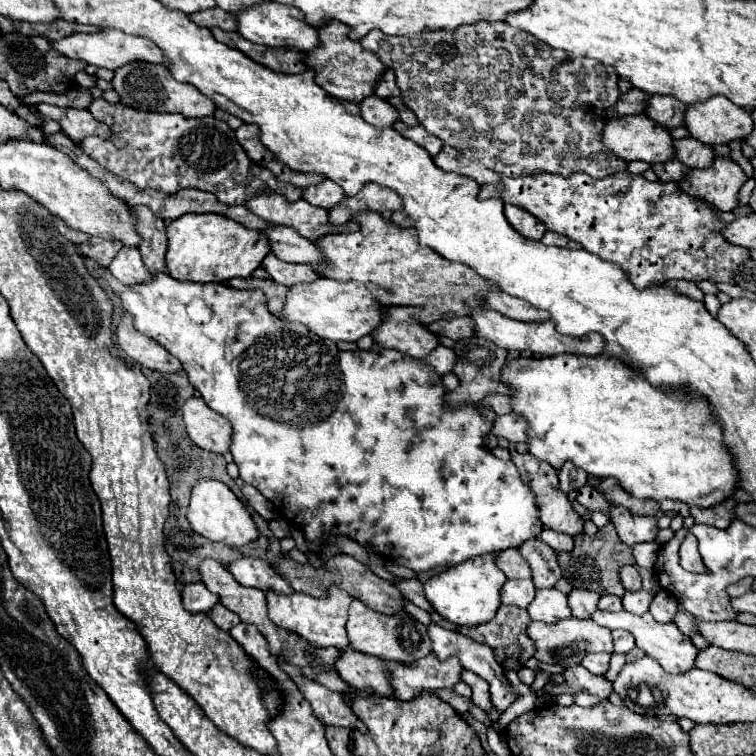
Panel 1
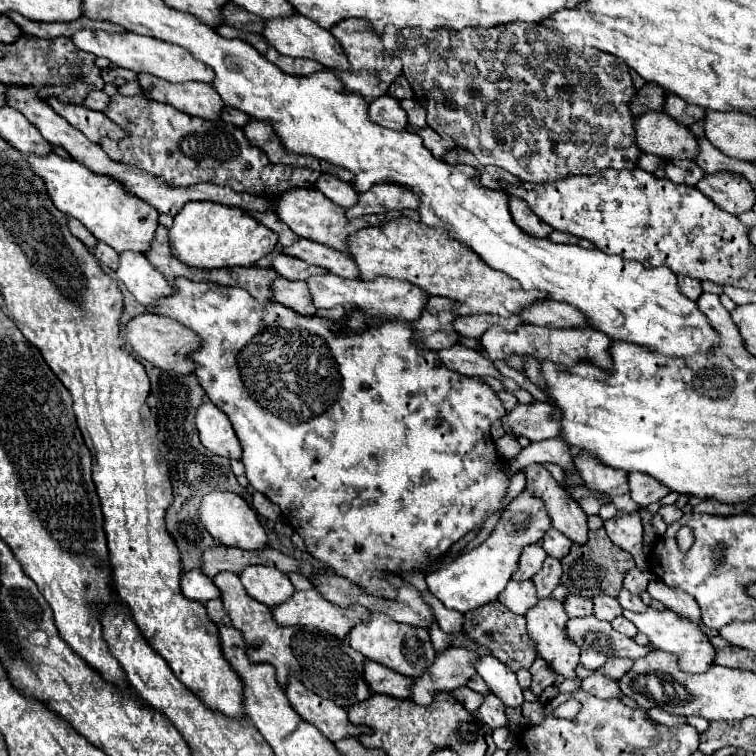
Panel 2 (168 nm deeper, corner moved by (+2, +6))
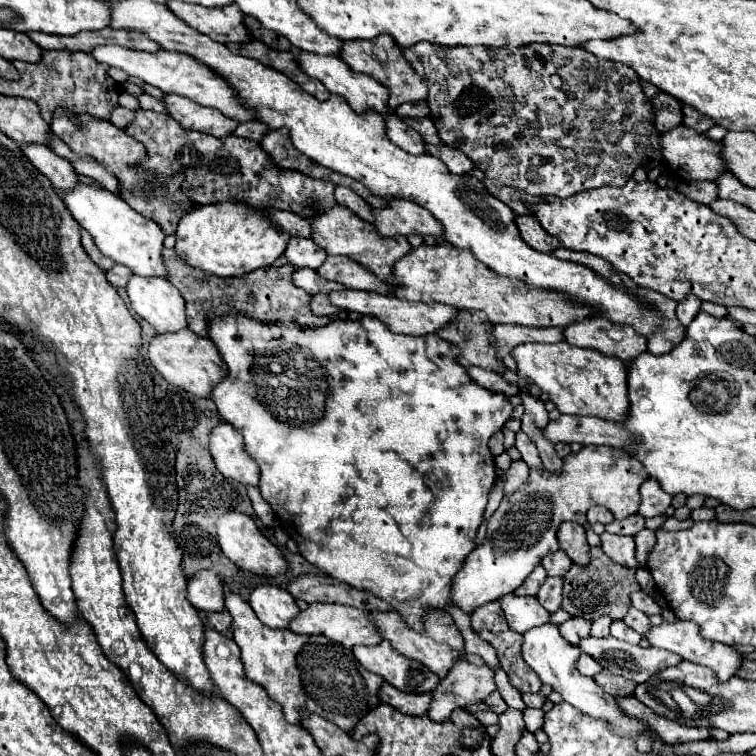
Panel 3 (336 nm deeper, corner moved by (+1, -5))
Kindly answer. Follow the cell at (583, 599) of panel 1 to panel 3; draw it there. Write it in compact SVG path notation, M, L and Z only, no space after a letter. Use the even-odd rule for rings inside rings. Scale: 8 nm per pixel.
M572 617L566 623L560 625L560 635L570 643L570 645L578 645L580 639L590 635L590 621L582 619L582 617Z

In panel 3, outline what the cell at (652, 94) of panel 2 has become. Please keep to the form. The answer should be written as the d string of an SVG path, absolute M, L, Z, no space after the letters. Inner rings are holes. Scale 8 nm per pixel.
M658 93L654 99L654 113L656 113L656 129L666 133L678 125L682 125L682 105L666 93Z

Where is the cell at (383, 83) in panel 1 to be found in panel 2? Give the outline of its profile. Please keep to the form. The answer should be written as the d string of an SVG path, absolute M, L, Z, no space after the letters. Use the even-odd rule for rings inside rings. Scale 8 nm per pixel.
M397 76L397 80L389 86L387 90L387 96L393 96L397 100L403 100L403 98L413 98L413 90L409 86L409 82L403 78L403 76Z

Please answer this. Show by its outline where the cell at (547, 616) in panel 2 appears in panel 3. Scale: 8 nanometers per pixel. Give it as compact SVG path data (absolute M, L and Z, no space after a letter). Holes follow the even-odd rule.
M546 623L546 625L540 625L540 627L526 631L524 633L524 645L522 645L522 657L538 673L542 683L546 683L554 691L558 691L566 703L574 705L584 715L588 715L592 719L606 721L610 725L610 731L614 731L614 735L622 735L624 739L638 739L640 735L656 737L656 731L650 729L646 723L642 723L642 719L630 719L628 715L622 715L622 711L618 711L616 699L612 695L606 695L594 683L592 677L584 677L582 673L576 671L574 663L580 657L580 649L566 643L566 639L558 633L556 625Z

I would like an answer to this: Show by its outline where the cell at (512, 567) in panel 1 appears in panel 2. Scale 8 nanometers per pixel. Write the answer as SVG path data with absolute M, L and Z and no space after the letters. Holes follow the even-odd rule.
M539 544L525 546L521 552L521 558L519 558L517 572L513 574L513 580L529 580L533 574L537 574L545 556L547 556L547 552Z

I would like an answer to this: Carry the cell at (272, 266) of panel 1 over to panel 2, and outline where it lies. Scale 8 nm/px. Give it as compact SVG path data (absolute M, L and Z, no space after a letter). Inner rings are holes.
M285 254L275 256L275 260L273 260L273 270L275 270L279 276L287 278L287 280L307 280L307 278L313 276L313 274L325 274L325 272L327 272L325 268L309 266L307 262L299 260L299 258L285 256Z

